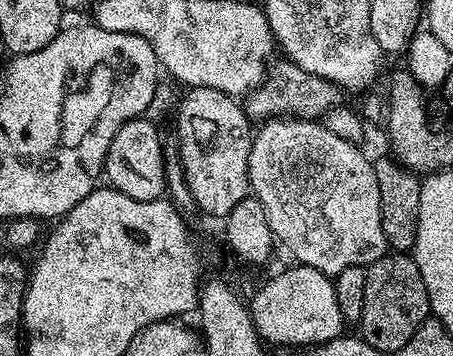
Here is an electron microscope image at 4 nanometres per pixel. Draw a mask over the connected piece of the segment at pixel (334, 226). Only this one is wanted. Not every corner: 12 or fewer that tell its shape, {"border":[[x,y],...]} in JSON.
{"border":[[317,120],[256,129],[276,243],[330,278],[387,254],[374,161]]}

